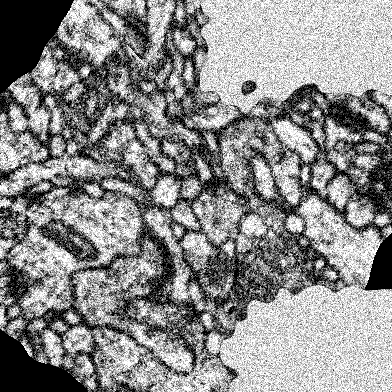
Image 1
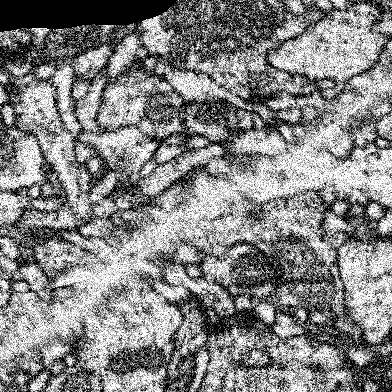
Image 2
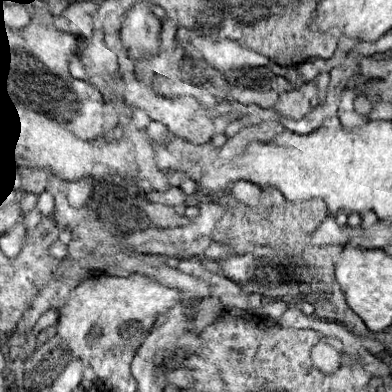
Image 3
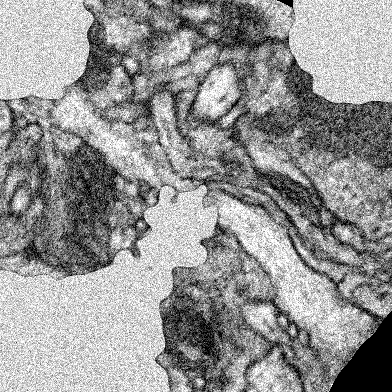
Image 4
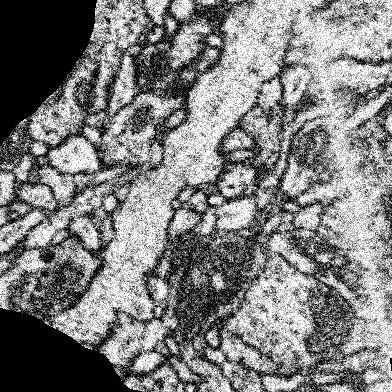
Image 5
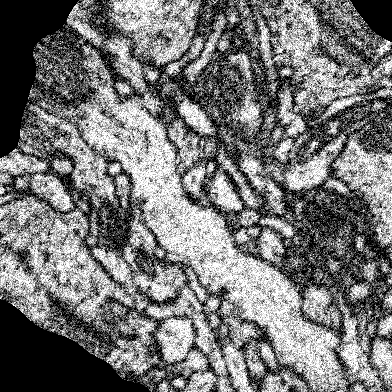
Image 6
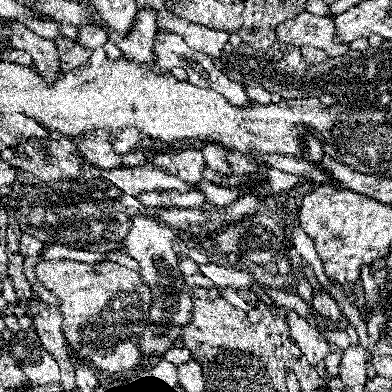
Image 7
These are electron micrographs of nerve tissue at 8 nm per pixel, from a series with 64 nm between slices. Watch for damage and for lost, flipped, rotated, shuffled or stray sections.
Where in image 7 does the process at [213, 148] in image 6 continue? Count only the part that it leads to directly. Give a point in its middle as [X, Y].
[240, 164]

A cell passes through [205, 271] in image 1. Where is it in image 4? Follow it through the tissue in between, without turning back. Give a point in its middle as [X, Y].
[183, 320]

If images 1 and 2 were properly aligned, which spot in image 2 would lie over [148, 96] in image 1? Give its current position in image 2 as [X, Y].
[48, 204]

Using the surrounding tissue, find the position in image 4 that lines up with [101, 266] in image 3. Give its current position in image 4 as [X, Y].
[40, 248]

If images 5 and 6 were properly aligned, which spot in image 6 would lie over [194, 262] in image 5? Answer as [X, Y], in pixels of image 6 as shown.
[314, 247]

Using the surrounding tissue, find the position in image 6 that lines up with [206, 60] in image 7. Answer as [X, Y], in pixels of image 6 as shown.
[129, 250]

